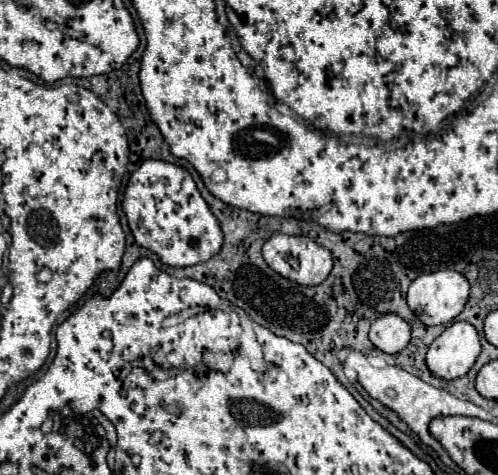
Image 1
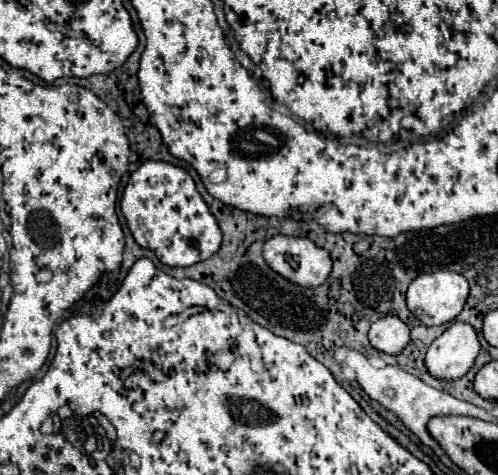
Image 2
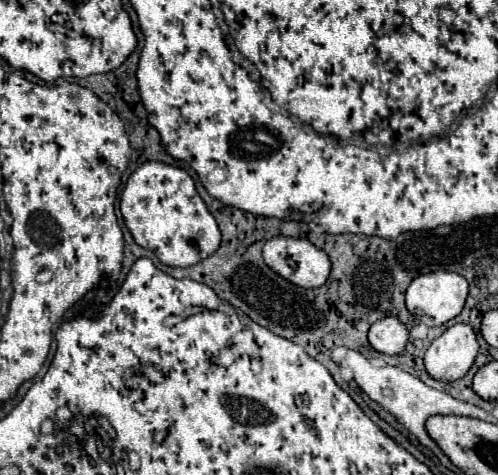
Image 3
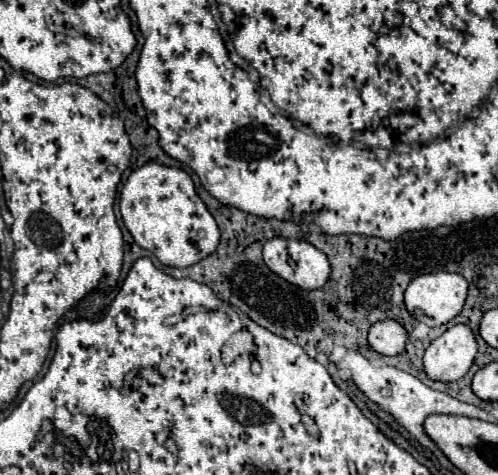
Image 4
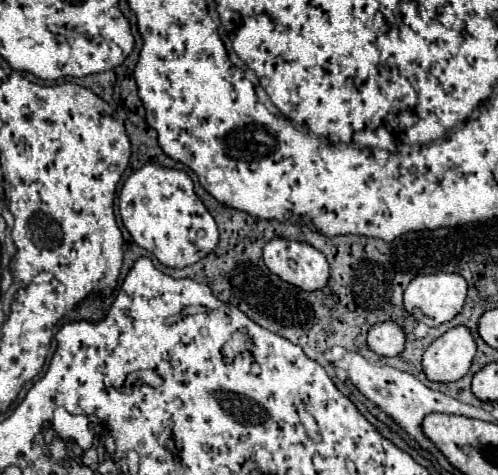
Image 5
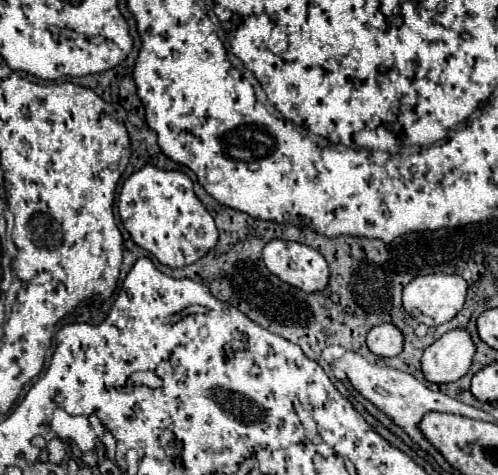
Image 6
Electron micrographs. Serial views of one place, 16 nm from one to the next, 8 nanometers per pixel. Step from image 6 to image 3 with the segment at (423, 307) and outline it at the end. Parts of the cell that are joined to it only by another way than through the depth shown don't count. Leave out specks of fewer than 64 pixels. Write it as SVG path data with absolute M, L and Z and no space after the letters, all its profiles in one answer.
M438 270L432 274L422 274L410 282L410 286L406 290L406 306L422 324L442 326L462 312L466 296L468 296L468 282L464 276L460 276L456 272Z

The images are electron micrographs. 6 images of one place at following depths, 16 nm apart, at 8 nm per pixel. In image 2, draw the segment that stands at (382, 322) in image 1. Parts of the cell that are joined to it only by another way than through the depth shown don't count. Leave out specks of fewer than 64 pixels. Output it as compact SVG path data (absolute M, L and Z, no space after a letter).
M382 316L368 332L372 346L386 354L398 354L410 340L410 328L398 316Z

